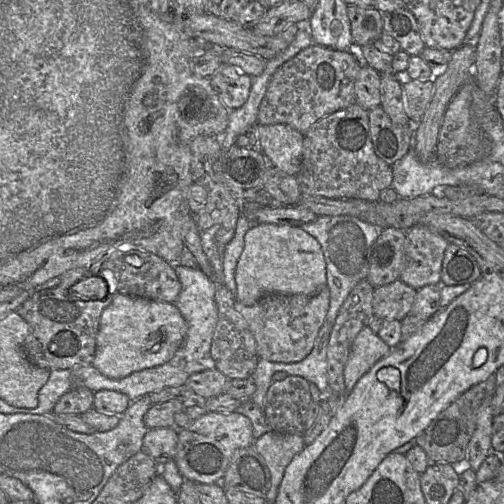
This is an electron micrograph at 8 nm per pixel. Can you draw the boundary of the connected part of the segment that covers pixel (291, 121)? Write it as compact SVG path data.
M313 44L273 74L258 110L258 124L286 124L305 134L319 119L356 103L354 85L362 67L356 50L339 51Z

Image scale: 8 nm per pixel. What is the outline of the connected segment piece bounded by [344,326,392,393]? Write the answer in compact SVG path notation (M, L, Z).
M365 326L356 336L345 364L347 393L377 361L389 355L391 349L369 326Z

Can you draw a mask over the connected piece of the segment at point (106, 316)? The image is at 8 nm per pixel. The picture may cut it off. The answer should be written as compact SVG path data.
M117 294L100 317L92 366L111 379L168 362L184 341L187 324L174 303Z

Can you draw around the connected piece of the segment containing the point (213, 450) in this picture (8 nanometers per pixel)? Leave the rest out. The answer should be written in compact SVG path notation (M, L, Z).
M236 411L229 413L206 412L193 420L186 430L178 433L177 453L174 460L184 479L203 484L221 483L233 454L238 449L251 446L254 441L252 423L245 415Z

